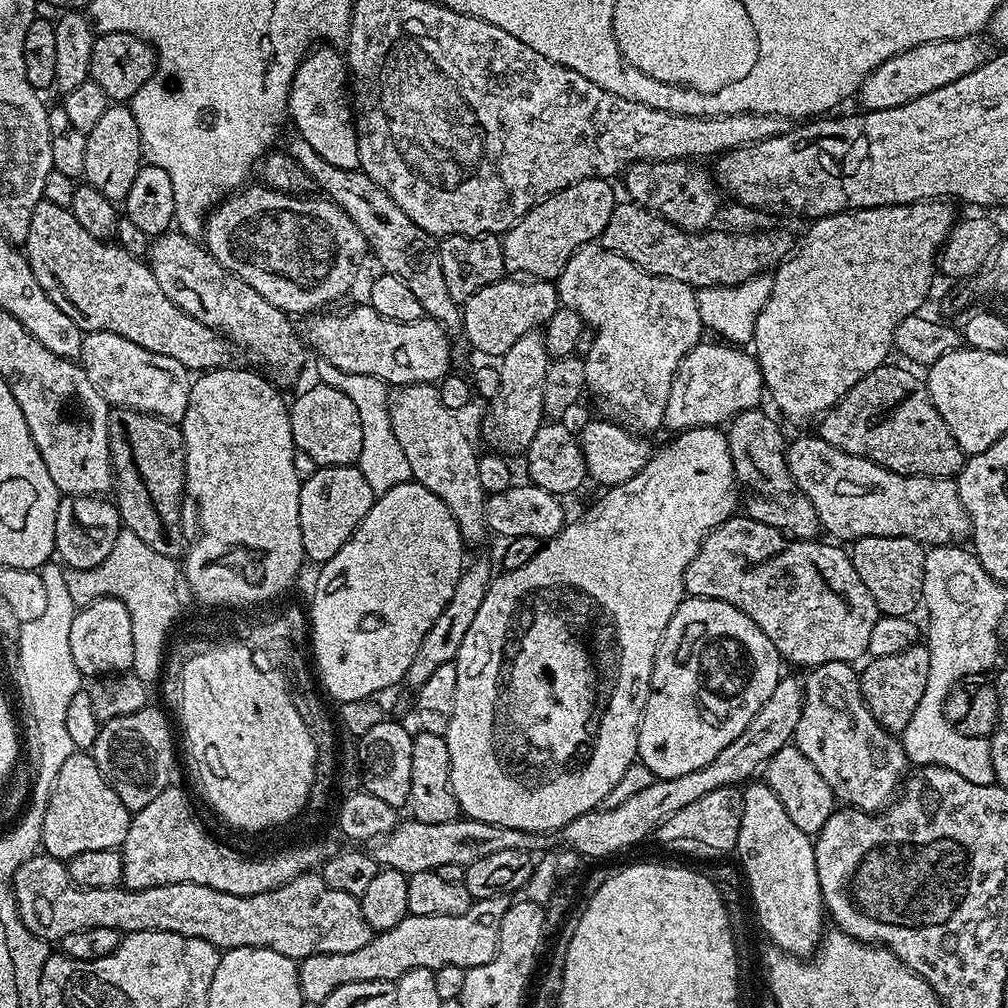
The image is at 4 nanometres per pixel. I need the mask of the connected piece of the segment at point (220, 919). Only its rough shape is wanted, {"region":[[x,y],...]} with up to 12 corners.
{"region":[[37,854],[12,892],[26,930],[169,932],[299,962],[374,935],[316,870],[235,896],[197,884],[79,888]]}

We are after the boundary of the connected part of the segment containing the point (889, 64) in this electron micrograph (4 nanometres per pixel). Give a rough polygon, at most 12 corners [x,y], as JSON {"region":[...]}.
{"region":[[973,34],[922,42],[861,82],[859,107],[902,106],[990,58]]}

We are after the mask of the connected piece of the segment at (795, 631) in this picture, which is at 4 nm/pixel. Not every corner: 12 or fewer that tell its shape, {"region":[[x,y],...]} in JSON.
{"region":[[747,514],[688,596],[742,610],[804,670],[856,662],[882,613],[851,555]]}

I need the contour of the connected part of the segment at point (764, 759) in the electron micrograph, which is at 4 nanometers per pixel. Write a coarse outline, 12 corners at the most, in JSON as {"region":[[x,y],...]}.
{"region":[[781,675],[750,726],[702,770],[653,779],[562,829],[584,858],[651,837],[670,814],[751,781],[793,743],[801,677]]}

